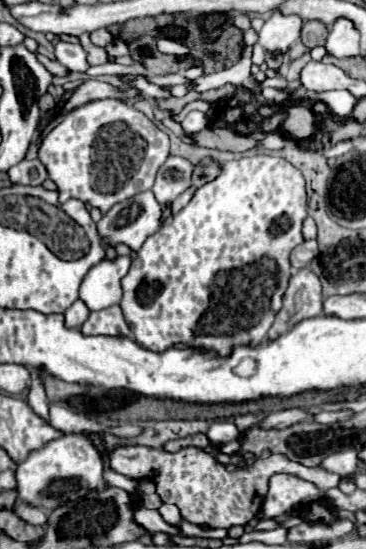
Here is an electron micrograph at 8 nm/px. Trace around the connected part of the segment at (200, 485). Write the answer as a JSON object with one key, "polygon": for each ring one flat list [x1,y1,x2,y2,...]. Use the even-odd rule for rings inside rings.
{"polygon":[[81,433,81,435,87,437,95,445,95,449,99,449,99,453,103,453,109,467,117,473,123,473,131,479,139,479,139,477,149,477,151,469,157,469,159,477,155,479,155,483,161,501,175,503,181,509,183,519,193,525,205,523,223,529,245,525,255,517,255,513,263,505,263,499,267,495,267,481,275,473,293,473,305,481,311,481,323,491,337,487,339,481,339,475,329,473,323,467,305,467,299,465,297,461,287,459,285,455,271,455,269,459,259,459,249,467,229,471,225,465,217,463,209,453,197,447,185,447,179,449,177,453,165,453,161,449,149,449,143,445,119,445,107,451,99,433]]}

